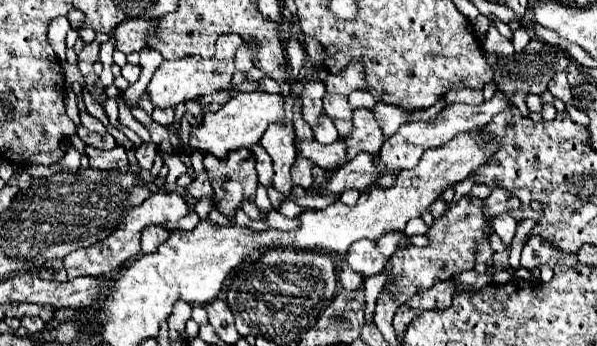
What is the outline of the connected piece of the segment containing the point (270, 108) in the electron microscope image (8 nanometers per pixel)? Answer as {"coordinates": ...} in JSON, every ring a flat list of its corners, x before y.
{"coordinates":[[294,83,294,89,288,97,270,95,270,93,262,93,262,91,254,91,254,93,238,91,236,97,232,97,226,105,222,105,222,109,218,113,206,113,204,121,190,129,188,149,224,157,230,151,236,151,240,147,246,147,246,149,254,147,262,139,266,127,272,121,286,121,286,123,292,121,292,105,296,99,300,99,302,89,304,89,302,83]]}

